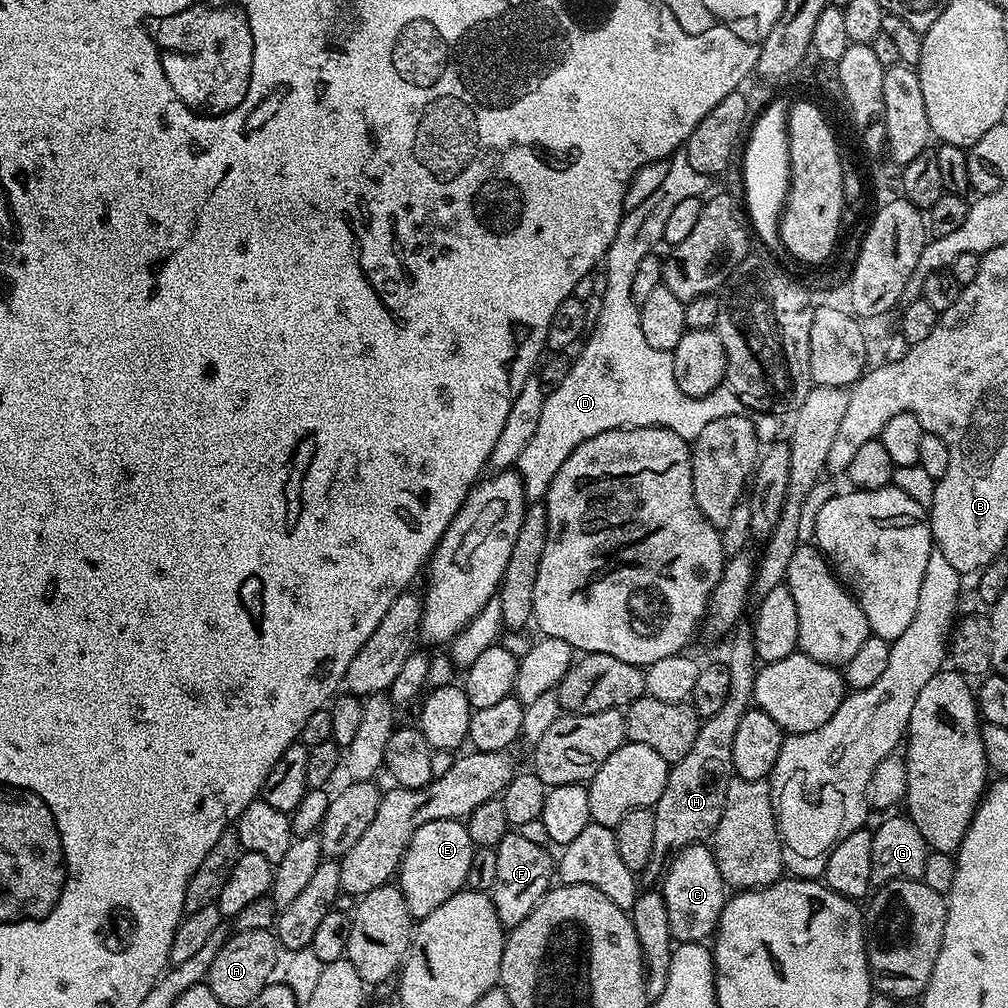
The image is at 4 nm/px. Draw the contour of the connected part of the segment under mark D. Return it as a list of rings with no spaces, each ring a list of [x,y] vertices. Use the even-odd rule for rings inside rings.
[[[683,150],[675,153],[667,161],[668,169],[660,180],[660,185],[641,202],[637,208],[629,207],[620,219],[618,234],[614,234],[614,242],[610,242],[610,250],[602,261],[605,270],[604,276],[608,281],[603,281],[602,295],[604,305],[602,314],[598,314],[598,322],[591,329],[590,335],[583,341],[579,349],[580,357],[572,360],[572,369],[562,381],[558,390],[547,393],[542,406],[542,418],[538,418],[538,430],[534,430],[534,438],[526,442],[526,450],[522,450],[518,471],[520,480],[524,484],[524,499],[528,502],[540,502],[548,495],[548,487],[558,474],[562,462],[582,446],[584,440],[594,438],[603,432],[618,430],[619,428],[669,428],[674,434],[678,434],[684,440],[695,442],[698,434],[710,426],[710,422],[718,422],[718,418],[737,415],[742,405],[732,389],[727,386],[715,388],[705,396],[691,396],[686,394],[678,386],[678,378],[674,378],[674,362],[670,352],[654,350],[646,337],[642,335],[642,322],[640,321],[640,306],[632,298],[634,290],[634,274],[638,271],[638,265],[642,258],[653,255],[652,248],[658,245],[664,238],[664,223],[670,218],[674,206],[686,198],[695,196],[703,197],[704,191],[710,184],[709,177],[698,174],[694,166],[690,166],[690,158]]]

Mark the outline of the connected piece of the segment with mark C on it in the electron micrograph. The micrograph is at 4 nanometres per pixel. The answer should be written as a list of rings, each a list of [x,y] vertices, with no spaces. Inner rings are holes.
[[[701,842],[682,849],[667,865],[662,876],[663,882],[662,895],[670,918],[673,941],[681,944],[707,941],[715,933],[726,899],[726,885],[720,876],[711,847]]]

